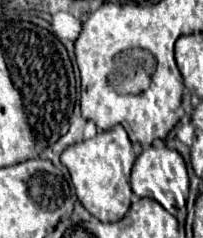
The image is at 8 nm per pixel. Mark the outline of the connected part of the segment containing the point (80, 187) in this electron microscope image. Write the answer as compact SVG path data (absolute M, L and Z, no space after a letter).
M116 125L110 131L98 131L96 137L70 145L60 157L64 167L70 171L80 203L100 221L118 221L130 209L130 167L134 159L136 155L132 151L132 143L122 125Z

